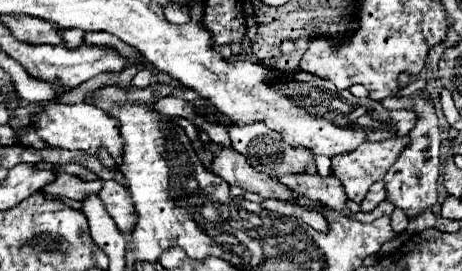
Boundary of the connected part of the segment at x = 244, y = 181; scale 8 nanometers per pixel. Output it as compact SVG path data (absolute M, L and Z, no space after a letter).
M208 142L206 148L210 148L210 152L218 152L214 166L210 166L210 170L218 176L222 176L230 186L240 186L248 192L256 192L262 198L274 198L274 200L282 200L282 202L294 202L306 210L316 210L322 212L326 216L328 208L320 202L314 202L294 190L290 190L288 186L280 184L278 180L272 180L266 174L256 172L242 154L234 152L232 148L222 148L218 144Z

